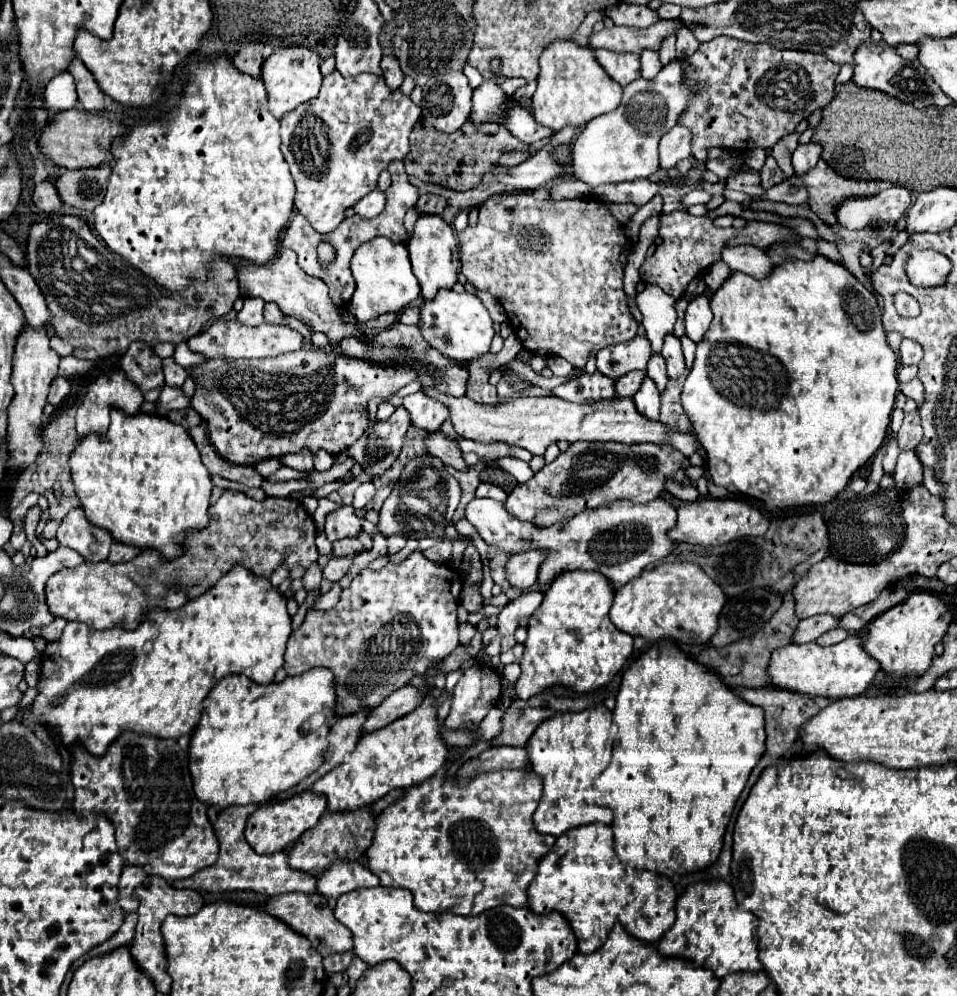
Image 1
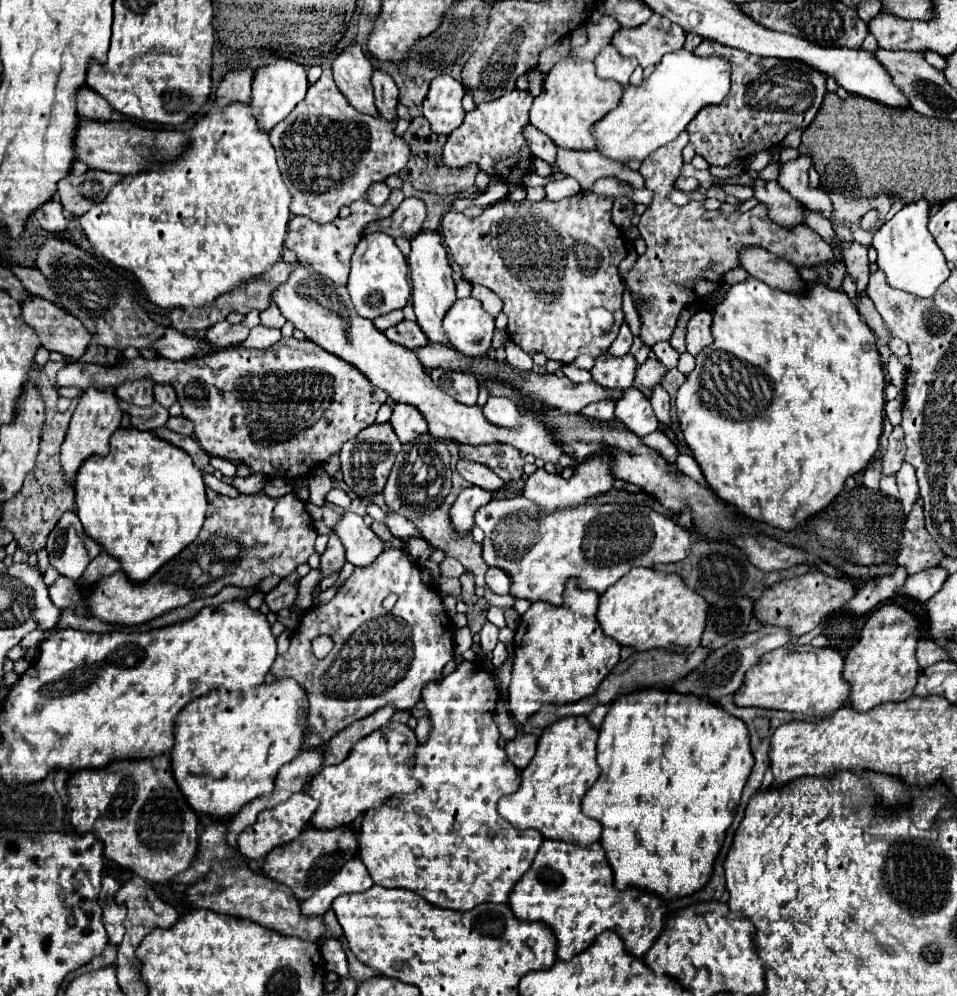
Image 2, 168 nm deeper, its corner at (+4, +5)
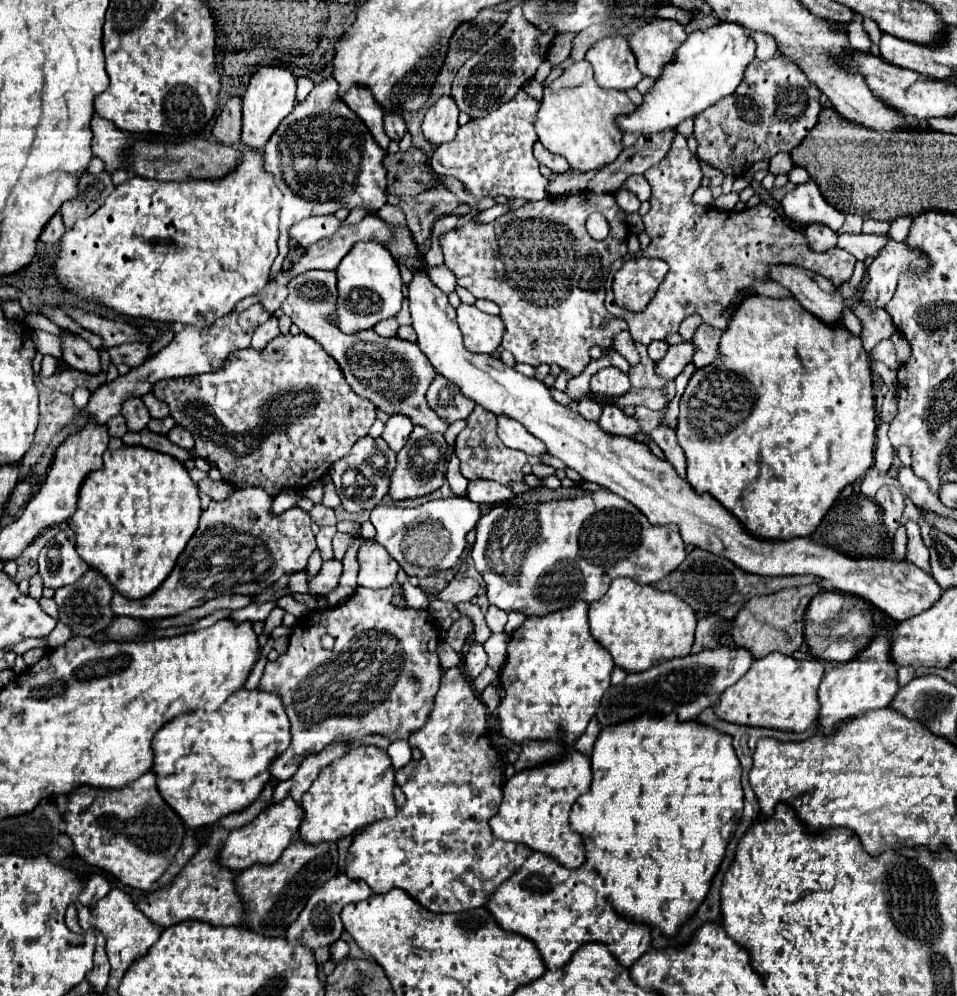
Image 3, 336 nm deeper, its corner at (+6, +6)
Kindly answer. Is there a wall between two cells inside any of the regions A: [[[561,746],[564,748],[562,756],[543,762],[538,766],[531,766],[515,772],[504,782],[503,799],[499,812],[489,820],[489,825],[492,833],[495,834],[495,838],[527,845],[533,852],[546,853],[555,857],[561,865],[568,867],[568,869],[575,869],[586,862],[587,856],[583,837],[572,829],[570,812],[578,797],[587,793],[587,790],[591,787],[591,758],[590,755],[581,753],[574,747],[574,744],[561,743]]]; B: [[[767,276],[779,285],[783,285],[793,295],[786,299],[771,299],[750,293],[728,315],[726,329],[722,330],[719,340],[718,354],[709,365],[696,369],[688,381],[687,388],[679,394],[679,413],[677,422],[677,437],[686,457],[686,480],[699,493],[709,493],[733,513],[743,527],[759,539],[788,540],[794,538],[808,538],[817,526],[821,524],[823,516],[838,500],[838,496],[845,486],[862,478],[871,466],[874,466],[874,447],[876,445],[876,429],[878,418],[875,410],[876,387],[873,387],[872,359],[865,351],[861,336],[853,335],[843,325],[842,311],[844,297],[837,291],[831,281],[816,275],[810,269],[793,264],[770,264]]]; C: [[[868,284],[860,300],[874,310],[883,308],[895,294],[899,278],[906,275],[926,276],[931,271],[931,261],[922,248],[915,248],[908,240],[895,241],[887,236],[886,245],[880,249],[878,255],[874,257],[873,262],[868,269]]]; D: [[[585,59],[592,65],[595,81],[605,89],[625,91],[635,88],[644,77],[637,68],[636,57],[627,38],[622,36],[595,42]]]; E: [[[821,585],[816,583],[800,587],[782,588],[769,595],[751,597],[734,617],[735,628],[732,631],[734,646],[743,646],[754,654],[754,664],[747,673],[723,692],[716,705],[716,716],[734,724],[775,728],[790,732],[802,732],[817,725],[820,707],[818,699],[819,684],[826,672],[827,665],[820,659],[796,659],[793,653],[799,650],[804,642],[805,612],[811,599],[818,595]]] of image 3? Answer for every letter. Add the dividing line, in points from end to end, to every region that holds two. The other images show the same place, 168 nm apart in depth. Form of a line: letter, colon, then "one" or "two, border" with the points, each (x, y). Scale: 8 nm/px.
A: one
B: two, border (793, 296), (798, 303), (821, 320), (828, 323), (836, 320), (840, 321)
C: one
D: one
E: two, border (790, 655), (774, 650), (754, 659)

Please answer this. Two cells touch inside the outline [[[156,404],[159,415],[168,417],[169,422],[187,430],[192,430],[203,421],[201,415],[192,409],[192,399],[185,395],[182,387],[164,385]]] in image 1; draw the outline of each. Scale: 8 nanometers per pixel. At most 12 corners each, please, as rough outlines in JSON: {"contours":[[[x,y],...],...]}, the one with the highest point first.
{"contours":[[[164,385],[157,413],[192,407],[182,387]],[[192,407],[171,410],[169,422],[187,430],[201,424],[201,415]]]}

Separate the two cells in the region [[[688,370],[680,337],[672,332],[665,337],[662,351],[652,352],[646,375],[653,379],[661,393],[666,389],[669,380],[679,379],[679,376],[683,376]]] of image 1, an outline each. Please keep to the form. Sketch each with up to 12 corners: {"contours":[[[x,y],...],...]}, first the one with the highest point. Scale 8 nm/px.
{"contours":[[[672,332],[662,351],[670,380],[688,372],[681,340]],[[652,352],[646,375],[657,384],[660,393],[670,379],[661,352]]]}

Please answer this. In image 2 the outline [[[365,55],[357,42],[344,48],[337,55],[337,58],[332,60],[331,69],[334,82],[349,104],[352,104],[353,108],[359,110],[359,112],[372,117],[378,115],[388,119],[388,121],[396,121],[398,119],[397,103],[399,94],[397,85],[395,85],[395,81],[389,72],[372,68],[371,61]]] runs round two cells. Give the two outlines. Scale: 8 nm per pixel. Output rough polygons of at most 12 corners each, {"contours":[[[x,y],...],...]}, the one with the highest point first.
{"contours":[[[356,42],[332,60],[334,82],[359,112],[376,117],[374,68]],[[374,69],[378,116],[396,121],[399,90],[393,77]]]}

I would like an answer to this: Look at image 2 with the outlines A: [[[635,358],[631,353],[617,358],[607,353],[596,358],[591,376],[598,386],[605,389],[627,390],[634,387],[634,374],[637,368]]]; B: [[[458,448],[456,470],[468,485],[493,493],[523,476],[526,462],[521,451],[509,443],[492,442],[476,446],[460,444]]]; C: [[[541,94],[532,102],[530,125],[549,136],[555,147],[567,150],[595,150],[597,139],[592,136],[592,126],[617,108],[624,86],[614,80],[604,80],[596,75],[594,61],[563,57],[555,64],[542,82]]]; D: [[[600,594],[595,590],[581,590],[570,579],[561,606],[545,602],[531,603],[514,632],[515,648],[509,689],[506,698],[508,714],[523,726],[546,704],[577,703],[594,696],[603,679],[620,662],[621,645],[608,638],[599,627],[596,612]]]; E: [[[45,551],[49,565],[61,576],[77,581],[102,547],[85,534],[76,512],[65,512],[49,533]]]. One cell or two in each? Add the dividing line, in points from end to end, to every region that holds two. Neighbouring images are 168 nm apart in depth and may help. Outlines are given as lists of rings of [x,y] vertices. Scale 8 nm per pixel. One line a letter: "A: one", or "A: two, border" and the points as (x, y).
A: one
B: two, border (459, 459), (475, 461), (485, 465), (506, 483)
C: one
D: one
E: one

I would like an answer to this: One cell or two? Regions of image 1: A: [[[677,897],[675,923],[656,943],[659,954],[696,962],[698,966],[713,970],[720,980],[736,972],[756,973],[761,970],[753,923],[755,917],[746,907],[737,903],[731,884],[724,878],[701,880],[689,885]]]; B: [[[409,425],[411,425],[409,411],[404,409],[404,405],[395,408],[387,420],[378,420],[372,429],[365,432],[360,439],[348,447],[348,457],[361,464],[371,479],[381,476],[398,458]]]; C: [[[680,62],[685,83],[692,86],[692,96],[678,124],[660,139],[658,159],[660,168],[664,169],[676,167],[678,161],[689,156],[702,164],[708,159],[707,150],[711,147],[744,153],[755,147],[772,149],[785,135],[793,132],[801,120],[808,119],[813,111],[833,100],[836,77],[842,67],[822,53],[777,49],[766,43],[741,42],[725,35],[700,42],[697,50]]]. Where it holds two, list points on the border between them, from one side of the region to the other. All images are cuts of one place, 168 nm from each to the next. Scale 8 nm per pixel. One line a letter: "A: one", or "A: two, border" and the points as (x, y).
A: one
B: one
C: two, border (677, 124), (683, 124), (691, 132), (690, 146), (692, 155)

